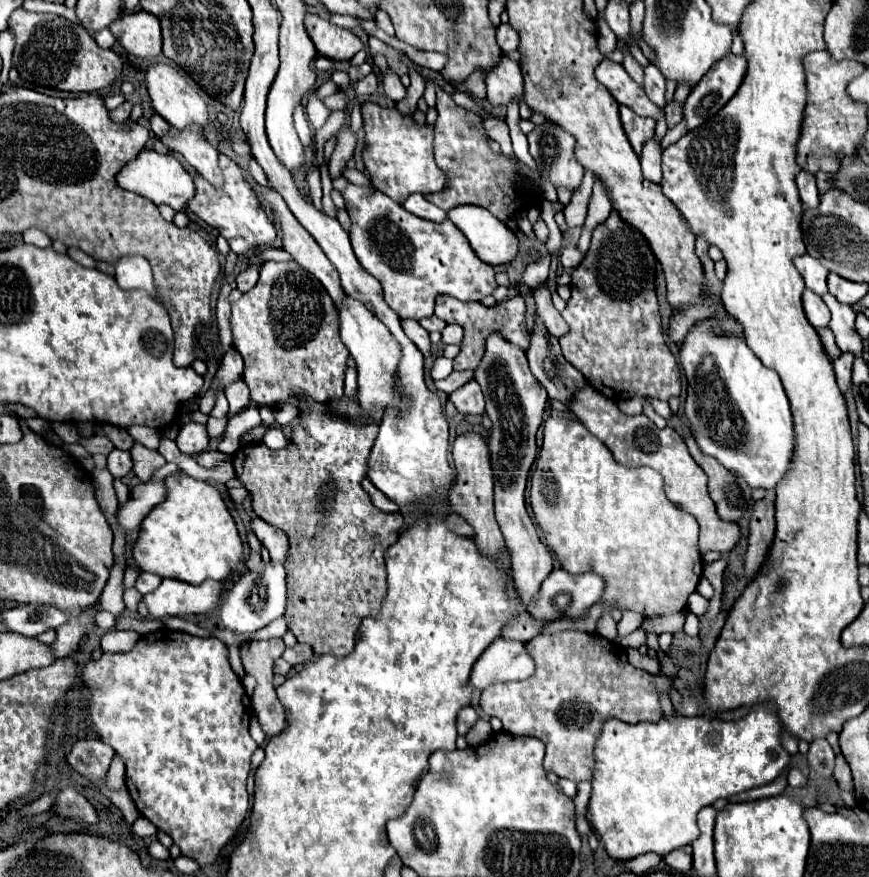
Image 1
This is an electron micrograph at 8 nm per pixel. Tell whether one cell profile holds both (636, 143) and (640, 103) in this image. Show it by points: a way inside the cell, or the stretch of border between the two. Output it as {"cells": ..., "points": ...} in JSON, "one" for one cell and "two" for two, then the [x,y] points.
{"cells":"two","points":[[620,106],[629,107],[629,109],[632,109],[641,117],[653,118],[656,121],[654,139]]}

